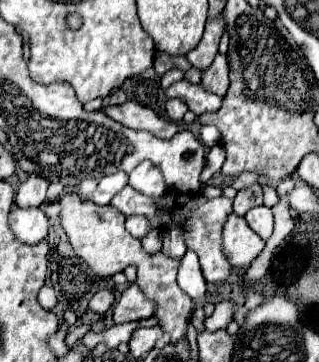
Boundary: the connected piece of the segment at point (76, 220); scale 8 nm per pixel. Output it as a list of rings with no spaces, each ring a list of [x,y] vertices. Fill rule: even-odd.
[[[65,195],[59,199],[61,203],[61,225],[69,237],[75,253],[89,265],[89,269],[99,277],[111,277],[115,273],[125,271],[129,265],[137,269],[135,283],[139,289],[155,303],[155,315],[163,331],[169,333],[171,343],[179,343],[187,339],[187,323],[191,319],[193,301],[191,297],[177,285],[177,269],[181,265],[179,259],[173,259],[159,253],[147,253],[139,239],[131,237],[125,229],[125,217],[115,207],[95,205],[93,201],[81,201],[77,195]]]

